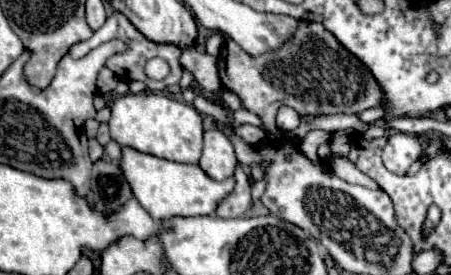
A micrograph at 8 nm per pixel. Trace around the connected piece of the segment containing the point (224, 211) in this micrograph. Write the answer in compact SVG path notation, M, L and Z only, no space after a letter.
M238 163L234 173L235 189L217 205L217 217L241 217L251 205L251 181L245 175L243 166Z

